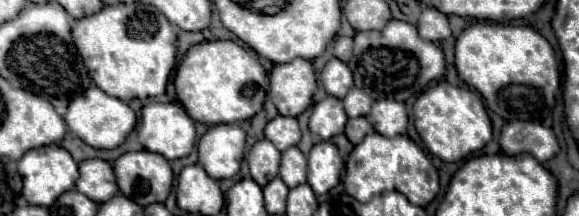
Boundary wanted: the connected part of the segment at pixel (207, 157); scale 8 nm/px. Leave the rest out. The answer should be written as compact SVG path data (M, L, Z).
M215 125L199 139L199 165L213 179L227 179L239 173L243 151L245 151L245 131L239 125Z

